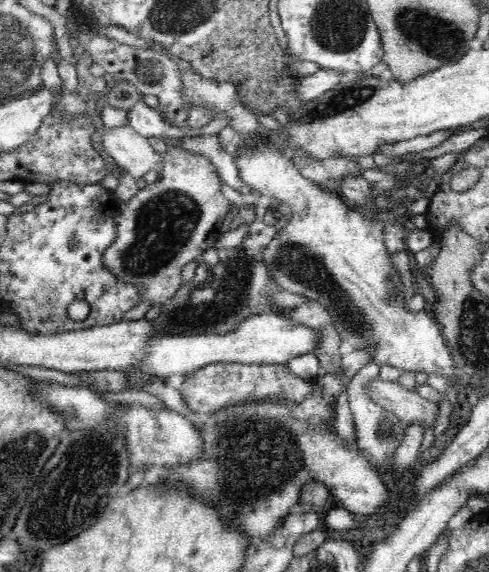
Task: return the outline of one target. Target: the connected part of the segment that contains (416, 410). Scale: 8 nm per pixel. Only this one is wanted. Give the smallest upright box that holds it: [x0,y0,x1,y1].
[366,378,439,429]

